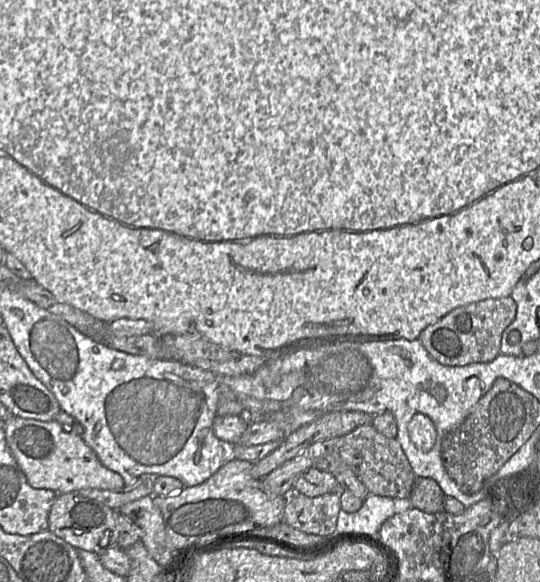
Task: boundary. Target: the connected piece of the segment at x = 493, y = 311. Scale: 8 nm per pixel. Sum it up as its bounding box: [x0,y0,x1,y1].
[419,297,517,366]

